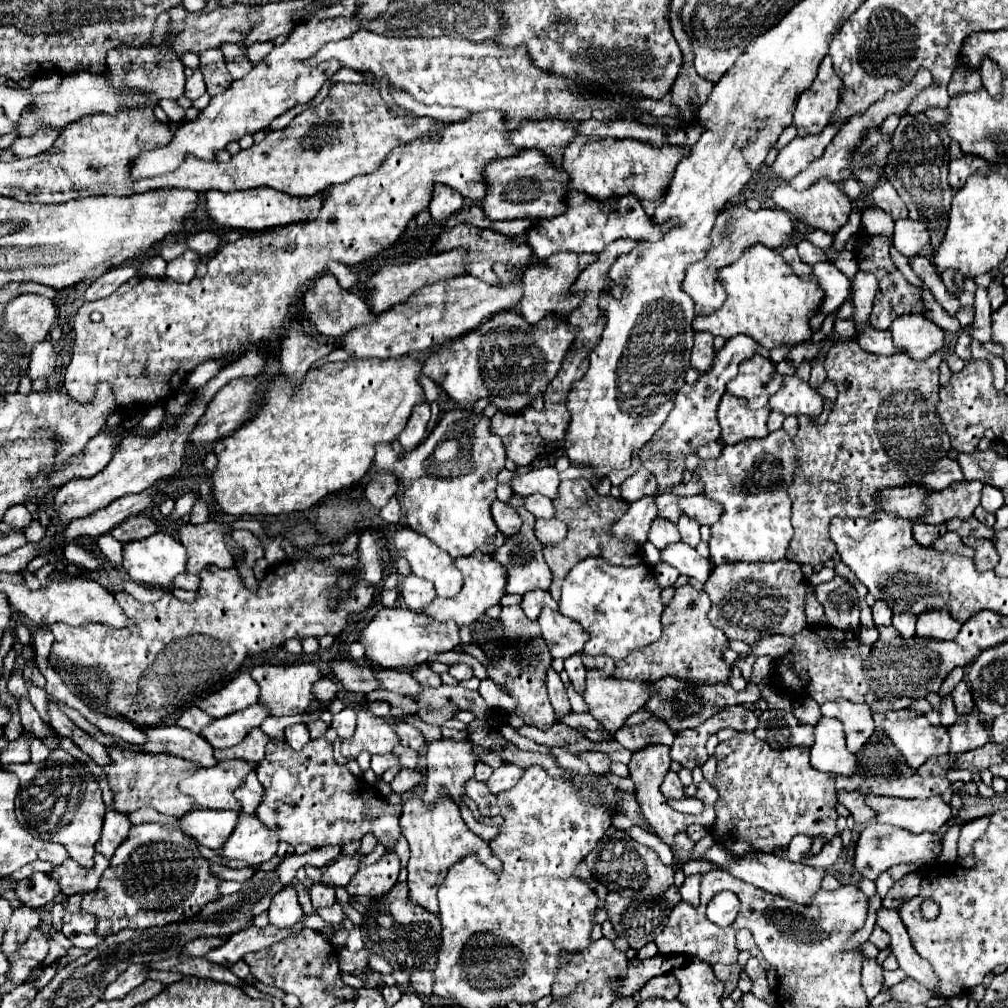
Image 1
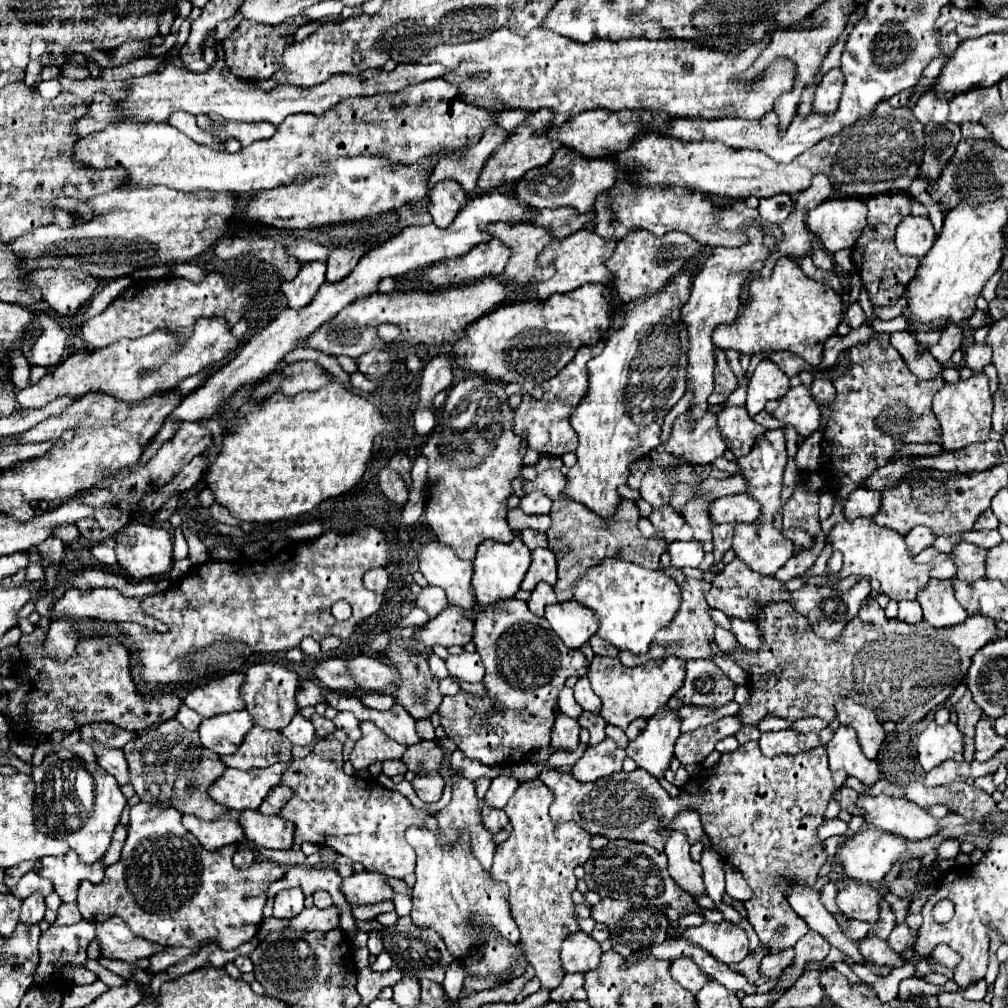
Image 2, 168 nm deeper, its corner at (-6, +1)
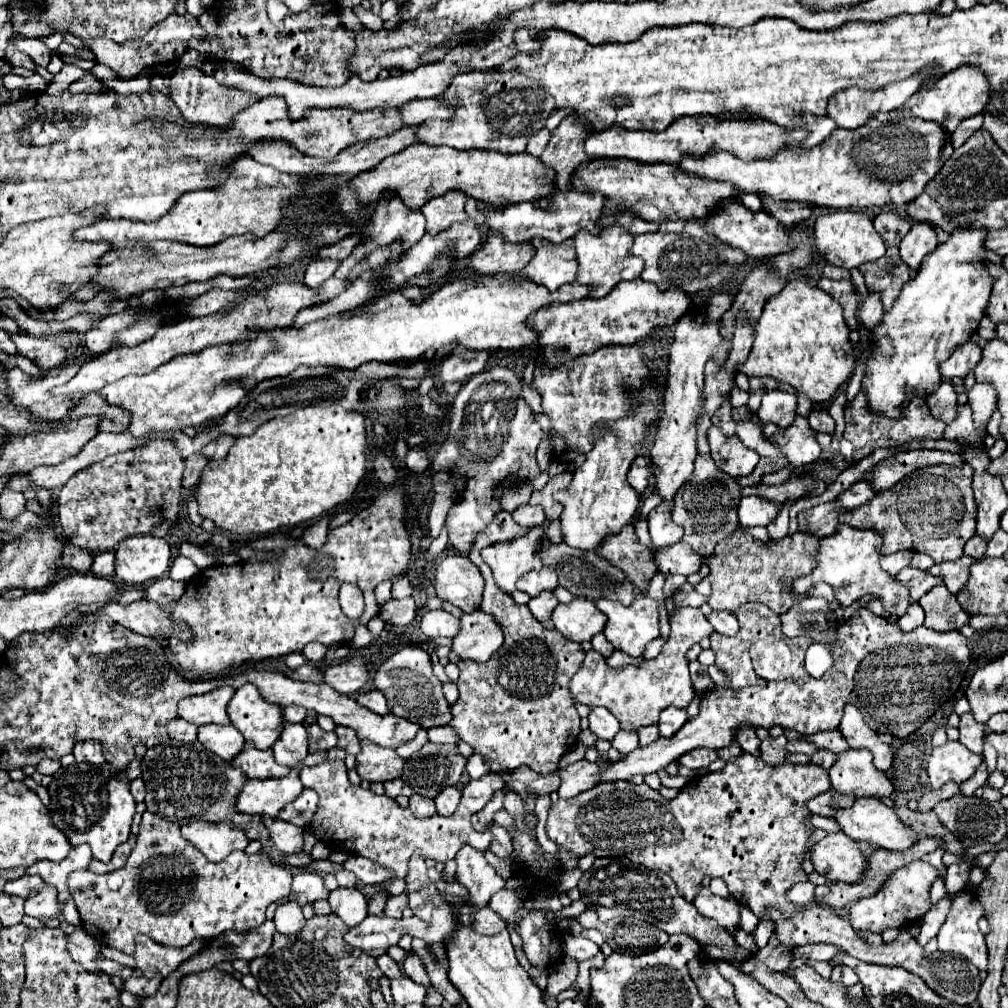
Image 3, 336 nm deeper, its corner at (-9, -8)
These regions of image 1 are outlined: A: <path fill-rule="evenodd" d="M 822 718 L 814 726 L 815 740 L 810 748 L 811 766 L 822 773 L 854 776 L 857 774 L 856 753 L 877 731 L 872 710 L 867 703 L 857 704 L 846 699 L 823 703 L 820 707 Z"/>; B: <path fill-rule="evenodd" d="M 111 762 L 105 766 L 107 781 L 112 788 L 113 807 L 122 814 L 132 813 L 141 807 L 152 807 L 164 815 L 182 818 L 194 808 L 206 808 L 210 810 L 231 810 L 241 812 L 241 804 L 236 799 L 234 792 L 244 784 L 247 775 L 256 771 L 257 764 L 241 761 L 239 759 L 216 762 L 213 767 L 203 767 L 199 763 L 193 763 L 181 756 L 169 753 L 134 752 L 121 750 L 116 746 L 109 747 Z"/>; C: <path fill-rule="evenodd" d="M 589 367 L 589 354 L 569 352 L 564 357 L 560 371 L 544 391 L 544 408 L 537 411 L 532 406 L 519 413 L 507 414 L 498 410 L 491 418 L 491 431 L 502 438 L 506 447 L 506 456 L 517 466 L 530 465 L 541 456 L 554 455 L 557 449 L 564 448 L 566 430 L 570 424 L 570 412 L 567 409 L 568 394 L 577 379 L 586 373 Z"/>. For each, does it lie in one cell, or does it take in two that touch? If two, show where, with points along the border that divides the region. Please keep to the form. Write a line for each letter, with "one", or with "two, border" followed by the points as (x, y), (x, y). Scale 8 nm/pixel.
A: two, border (823, 716), (834, 717), (841, 723), (846, 747), (855, 754)
B: two, border (200, 769), (185, 777), (178, 784), (178, 789), (187, 794), (198, 806)
C: one

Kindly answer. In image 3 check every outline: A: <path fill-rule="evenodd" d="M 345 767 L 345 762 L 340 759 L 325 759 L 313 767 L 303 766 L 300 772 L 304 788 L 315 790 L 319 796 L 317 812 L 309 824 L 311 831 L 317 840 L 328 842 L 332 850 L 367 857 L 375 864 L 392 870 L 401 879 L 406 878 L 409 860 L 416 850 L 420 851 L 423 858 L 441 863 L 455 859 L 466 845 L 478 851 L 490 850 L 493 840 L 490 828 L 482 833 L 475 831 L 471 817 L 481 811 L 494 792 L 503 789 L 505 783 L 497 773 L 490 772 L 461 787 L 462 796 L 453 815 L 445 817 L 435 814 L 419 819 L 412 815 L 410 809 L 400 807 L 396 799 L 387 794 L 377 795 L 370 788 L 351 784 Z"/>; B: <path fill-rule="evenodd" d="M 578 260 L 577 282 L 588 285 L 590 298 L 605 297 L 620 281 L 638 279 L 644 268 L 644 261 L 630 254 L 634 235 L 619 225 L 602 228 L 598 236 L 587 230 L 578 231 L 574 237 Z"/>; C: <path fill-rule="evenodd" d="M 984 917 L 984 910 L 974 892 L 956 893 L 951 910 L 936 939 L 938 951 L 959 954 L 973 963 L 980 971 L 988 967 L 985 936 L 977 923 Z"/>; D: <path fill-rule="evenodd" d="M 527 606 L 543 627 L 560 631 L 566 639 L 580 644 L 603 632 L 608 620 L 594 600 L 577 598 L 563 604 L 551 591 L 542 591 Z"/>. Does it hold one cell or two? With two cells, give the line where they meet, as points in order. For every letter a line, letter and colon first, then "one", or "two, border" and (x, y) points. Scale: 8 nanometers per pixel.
A: one
B: one
C: one
D: two, border (558, 602), (551, 614), (554, 629)

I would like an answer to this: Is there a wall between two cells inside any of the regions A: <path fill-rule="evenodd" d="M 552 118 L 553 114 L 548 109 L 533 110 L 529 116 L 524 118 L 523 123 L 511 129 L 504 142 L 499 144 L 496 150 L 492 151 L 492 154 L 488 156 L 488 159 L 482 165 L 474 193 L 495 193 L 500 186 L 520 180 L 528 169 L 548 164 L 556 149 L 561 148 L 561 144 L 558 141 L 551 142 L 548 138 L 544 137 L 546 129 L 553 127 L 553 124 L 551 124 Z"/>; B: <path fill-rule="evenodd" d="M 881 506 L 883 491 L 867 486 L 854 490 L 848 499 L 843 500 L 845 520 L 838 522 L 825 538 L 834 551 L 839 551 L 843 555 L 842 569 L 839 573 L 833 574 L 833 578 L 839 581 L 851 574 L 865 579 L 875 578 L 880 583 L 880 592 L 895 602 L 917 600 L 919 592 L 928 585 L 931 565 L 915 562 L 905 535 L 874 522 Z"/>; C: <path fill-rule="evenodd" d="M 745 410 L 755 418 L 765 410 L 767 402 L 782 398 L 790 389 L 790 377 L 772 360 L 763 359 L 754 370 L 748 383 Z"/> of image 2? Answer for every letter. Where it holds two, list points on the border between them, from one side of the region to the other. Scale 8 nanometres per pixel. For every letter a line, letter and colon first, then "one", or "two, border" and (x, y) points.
A: one
B: two, border (845, 519), (850, 520), (858, 516), (871, 517), (873, 519)
C: one

